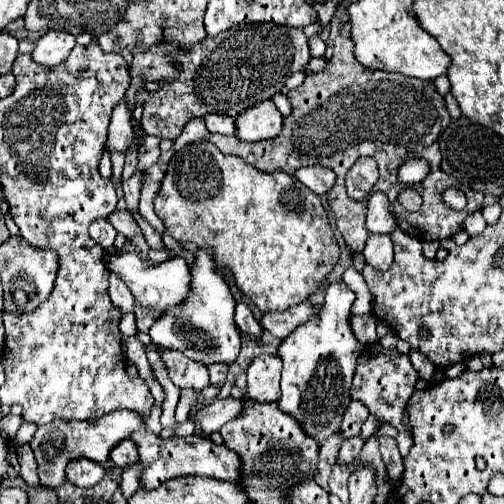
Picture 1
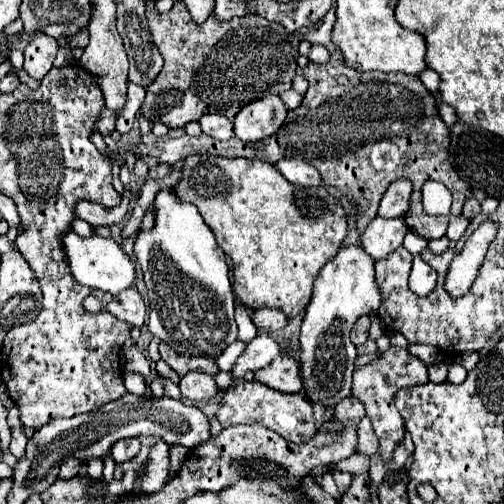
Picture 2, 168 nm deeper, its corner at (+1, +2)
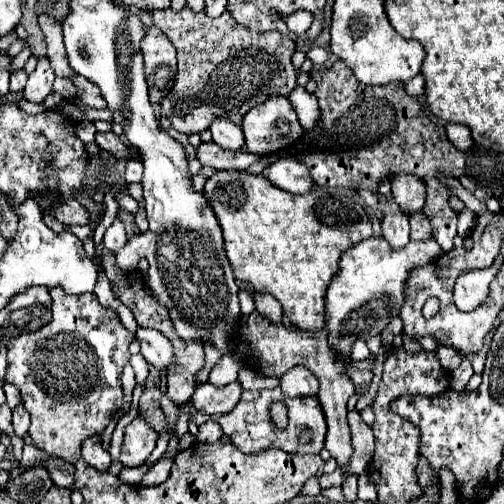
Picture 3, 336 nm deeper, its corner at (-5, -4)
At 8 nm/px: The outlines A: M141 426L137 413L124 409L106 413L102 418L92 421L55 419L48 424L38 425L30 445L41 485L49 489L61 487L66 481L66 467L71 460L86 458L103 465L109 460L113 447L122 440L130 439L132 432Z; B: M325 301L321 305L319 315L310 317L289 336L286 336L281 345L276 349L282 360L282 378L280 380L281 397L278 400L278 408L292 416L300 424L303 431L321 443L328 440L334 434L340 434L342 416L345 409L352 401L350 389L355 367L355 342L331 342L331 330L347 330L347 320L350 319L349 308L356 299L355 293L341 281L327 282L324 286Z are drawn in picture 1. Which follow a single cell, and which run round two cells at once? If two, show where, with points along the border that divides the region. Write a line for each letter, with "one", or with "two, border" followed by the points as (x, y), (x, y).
A: one
B: one

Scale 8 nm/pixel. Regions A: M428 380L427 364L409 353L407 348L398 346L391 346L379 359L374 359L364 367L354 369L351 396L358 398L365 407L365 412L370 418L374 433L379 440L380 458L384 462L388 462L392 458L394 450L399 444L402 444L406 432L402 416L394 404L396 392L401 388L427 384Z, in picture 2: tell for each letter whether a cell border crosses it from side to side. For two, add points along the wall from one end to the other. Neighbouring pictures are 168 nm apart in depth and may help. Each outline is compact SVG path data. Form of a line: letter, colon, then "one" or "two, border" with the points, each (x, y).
A: one

